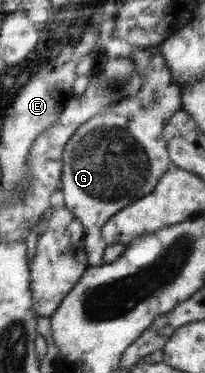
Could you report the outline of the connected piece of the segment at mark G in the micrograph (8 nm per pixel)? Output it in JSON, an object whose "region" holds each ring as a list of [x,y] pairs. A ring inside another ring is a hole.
{"region":[[[156,53],[152,59],[149,60],[148,67],[146,67],[146,83],[144,85],[137,85],[137,91],[128,93],[121,101],[118,101],[111,109],[106,112],[101,112],[100,114],[94,115],[89,121],[82,123],[75,131],[70,140],[64,145],[64,150],[62,153],[62,172],[61,172],[61,185],[59,190],[64,194],[63,204],[70,210],[72,214],[82,223],[84,229],[84,245],[86,246],[86,255],[88,255],[89,266],[100,266],[103,264],[102,256],[107,248],[107,244],[102,237],[101,228],[104,223],[117,213],[121,208],[128,206],[131,202],[136,202],[139,198],[144,198],[144,195],[154,190],[156,184],[158,184],[159,178],[172,167],[172,162],[170,160],[166,141],[162,138],[162,131],[164,130],[164,125],[167,120],[176,112],[182,112],[181,103],[181,89],[177,84],[174,84],[173,78],[171,77],[171,72],[169,71],[168,65],[163,60],[163,54]]]}

